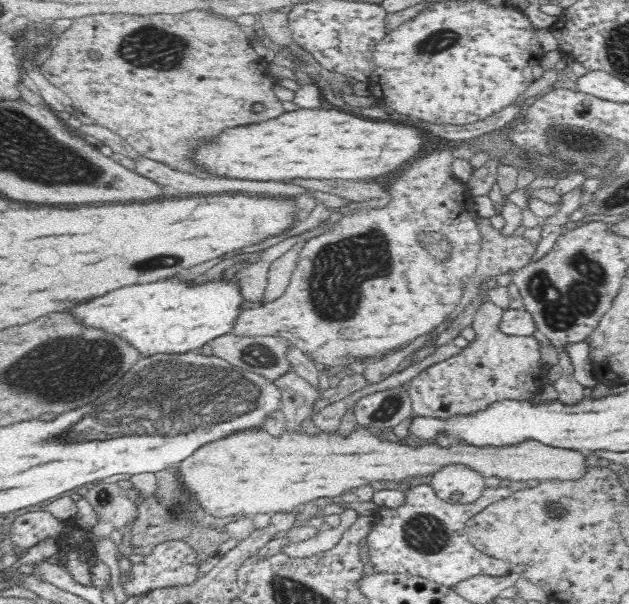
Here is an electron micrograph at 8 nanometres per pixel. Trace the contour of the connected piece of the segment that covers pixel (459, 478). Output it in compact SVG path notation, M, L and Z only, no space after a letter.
M461 463L444 465L432 474L429 484L440 499L460 505L476 501L485 488L484 477Z

